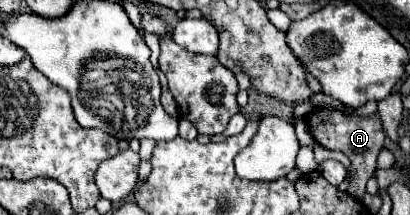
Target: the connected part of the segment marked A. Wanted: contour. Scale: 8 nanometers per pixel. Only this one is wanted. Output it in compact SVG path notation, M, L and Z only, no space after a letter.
M312 109L312 113L306 115L306 123L310 127L312 137L320 145L324 145L328 149L342 151L350 159L352 169L348 173L348 193L362 199L366 195L366 181L376 171L378 151L384 145L384 129L382 129L380 117L378 115L374 115L374 117L350 117L350 115L344 115L344 113L334 111L334 109Z

